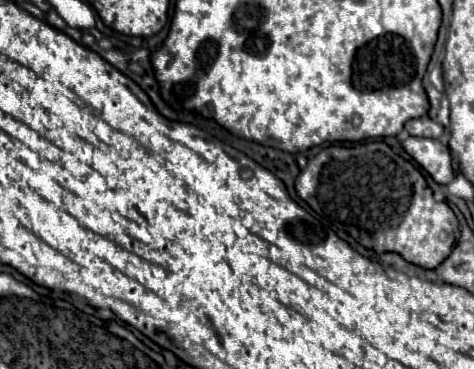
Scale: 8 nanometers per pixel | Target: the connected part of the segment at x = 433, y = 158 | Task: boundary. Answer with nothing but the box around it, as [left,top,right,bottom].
[403,137,453,185]

